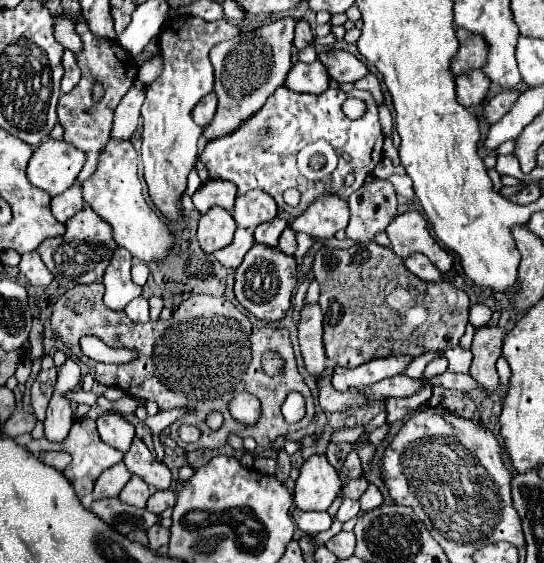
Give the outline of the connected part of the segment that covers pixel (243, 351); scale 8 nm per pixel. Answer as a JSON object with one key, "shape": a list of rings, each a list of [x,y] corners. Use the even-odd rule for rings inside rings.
{"shape":[[[94,282],[94,284],[86,284],[86,286],[74,286],[70,288],[64,296],[60,296],[54,304],[52,304],[52,314],[50,314],[50,326],[52,326],[52,338],[56,344],[64,344],[68,346],[68,350],[86,366],[96,370],[96,380],[104,386],[116,386],[122,388],[126,394],[130,394],[132,398],[138,400],[154,400],[158,402],[160,410],[166,408],[178,408],[178,406],[192,406],[196,408],[196,412],[192,414],[192,424],[198,426],[202,430],[202,438],[196,444],[184,444],[178,438],[178,430],[170,430],[170,438],[182,446],[184,450],[198,450],[198,448],[222,448],[228,444],[228,436],[236,434],[240,438],[248,438],[252,436],[256,440],[258,446],[266,448],[270,446],[278,436],[288,434],[288,432],[296,432],[306,428],[312,418],[314,418],[314,400],[310,394],[310,388],[304,384],[300,372],[296,370],[296,358],[294,358],[294,350],[292,350],[292,342],[288,336],[288,330],[284,328],[276,328],[276,326],[256,326],[250,322],[250,318],[246,314],[242,314],[232,302],[228,302],[226,298],[218,298],[218,296],[208,296],[208,294],[196,294],[192,298],[188,298],[186,302],[180,304],[180,308],[172,314],[170,320],[156,320],[156,322],[146,322],[146,324],[138,324],[132,322],[124,312],[116,312],[110,310],[104,302],[102,302],[102,282]],[[82,336],[98,336],[104,344],[114,346],[114,348],[138,348],[140,350],[140,358],[126,364],[126,366],[114,366],[114,364],[102,364],[96,360],[90,360],[88,356],[82,354],[78,340]],[[264,350],[278,350],[288,366],[288,372],[284,376],[278,378],[270,378],[262,372],[262,354]],[[290,390],[298,390],[304,398],[306,398],[306,416],[296,422],[296,424],[288,424],[280,412],[282,402],[286,400],[286,394]],[[236,392],[250,392],[254,394],[260,402],[262,402],[262,418],[258,420],[256,426],[244,426],[238,424],[230,418],[228,412],[228,402],[232,400],[232,396]],[[210,412],[220,412],[224,416],[224,426],[220,430],[210,430],[206,424],[206,418]]]}

